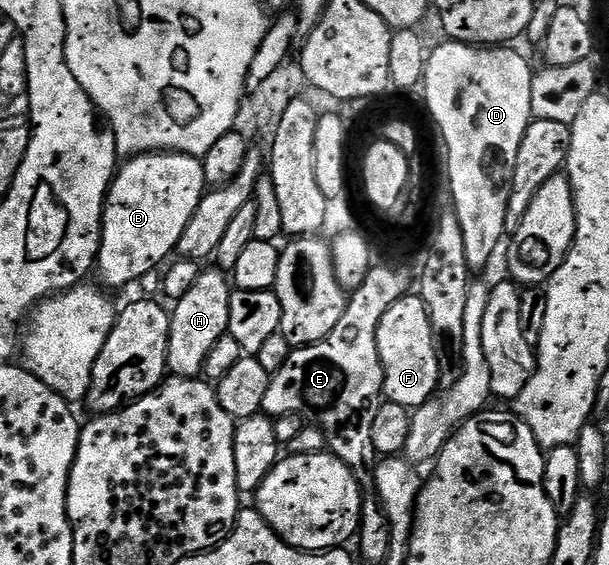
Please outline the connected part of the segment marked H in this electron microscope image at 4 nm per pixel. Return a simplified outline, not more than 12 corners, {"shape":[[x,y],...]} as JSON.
{"shape":[[201,270],[175,300],[168,371],[203,372],[228,334],[233,288],[225,272]]}

